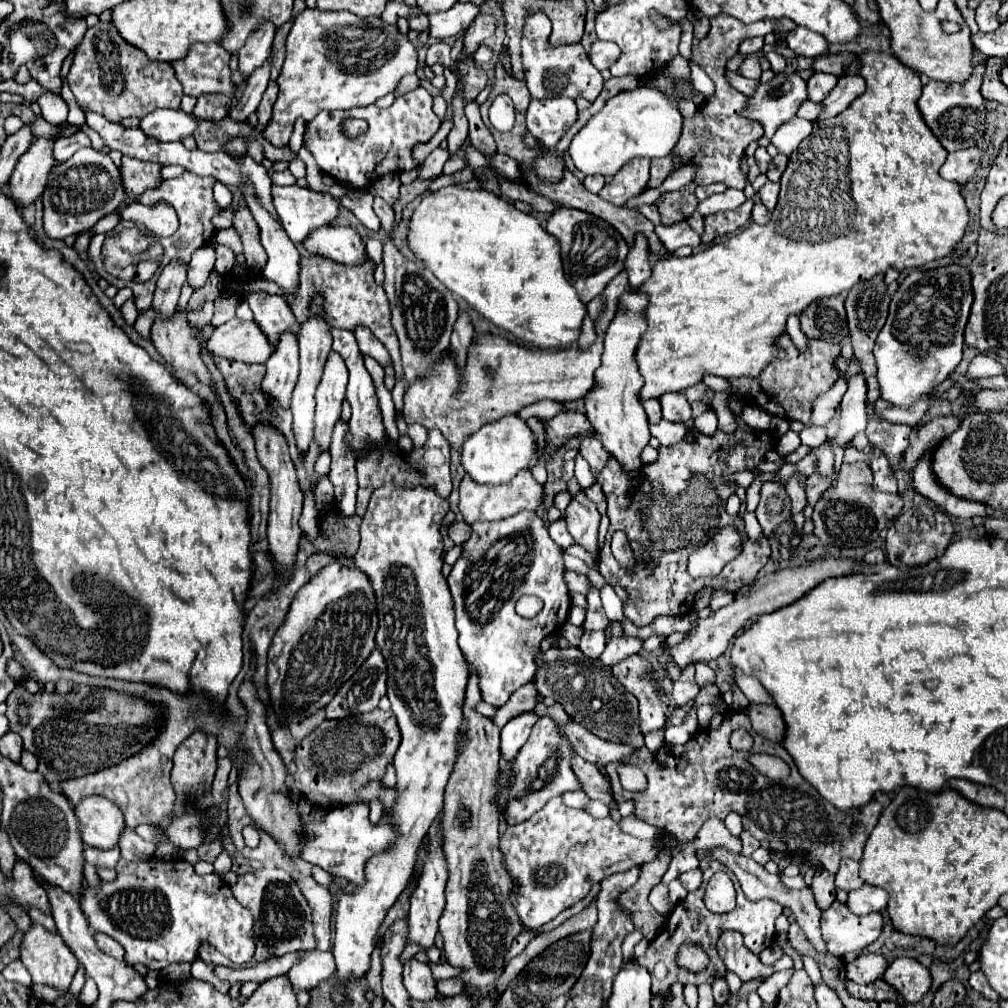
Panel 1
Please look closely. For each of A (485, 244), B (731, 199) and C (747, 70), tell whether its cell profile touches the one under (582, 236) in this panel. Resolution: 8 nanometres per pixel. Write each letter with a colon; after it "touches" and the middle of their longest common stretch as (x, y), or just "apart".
A: touches (563, 265)
B: apart
C: apart

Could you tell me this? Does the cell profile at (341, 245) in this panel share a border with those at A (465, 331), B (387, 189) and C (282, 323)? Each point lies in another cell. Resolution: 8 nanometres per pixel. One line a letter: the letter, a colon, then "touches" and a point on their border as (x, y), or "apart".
A: apart
B: apart
C: apart

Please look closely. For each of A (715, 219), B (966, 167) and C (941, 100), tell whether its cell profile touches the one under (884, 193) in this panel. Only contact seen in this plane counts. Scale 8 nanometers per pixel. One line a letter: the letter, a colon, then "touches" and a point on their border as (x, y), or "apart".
A: touches (731, 234)
B: touches (943, 177)
C: touches (926, 123)

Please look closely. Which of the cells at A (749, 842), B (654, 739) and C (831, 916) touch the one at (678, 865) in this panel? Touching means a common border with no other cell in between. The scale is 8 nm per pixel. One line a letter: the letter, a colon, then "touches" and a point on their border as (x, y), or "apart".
A: apart
B: apart
C: apart

